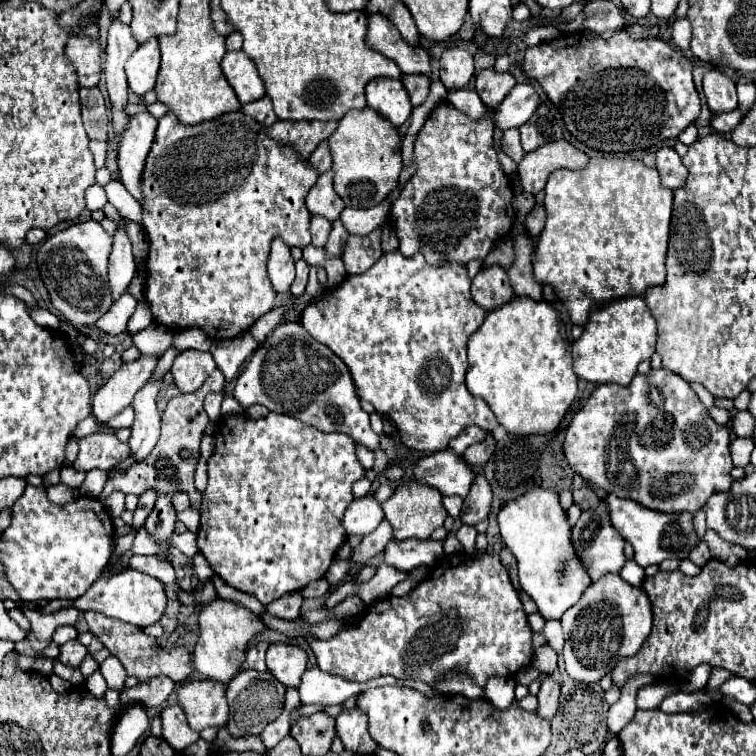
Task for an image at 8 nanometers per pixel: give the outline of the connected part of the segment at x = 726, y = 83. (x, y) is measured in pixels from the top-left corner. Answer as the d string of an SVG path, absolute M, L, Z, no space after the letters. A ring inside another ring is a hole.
M709 70L703 76L703 92L711 112L729 112L737 108L735 82L721 70Z

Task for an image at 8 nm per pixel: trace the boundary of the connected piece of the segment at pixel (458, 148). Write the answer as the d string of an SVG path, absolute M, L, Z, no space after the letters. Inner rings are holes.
M441 102L431 116L427 118L425 126L421 128L413 162L417 164L417 172L409 178L409 182L403 186L399 198L393 202L391 208L391 222L395 226L395 232L399 236L399 250L403 256L413 256L417 252L423 252L427 262L441 264L447 260L445 254L453 254L453 262L467 264L475 258L485 258L493 246L493 242L501 236L507 236L513 226L513 188L501 172L501 164L497 160L497 150L493 142L493 120L491 118L479 118L473 120L471 116L455 110L449 102Z

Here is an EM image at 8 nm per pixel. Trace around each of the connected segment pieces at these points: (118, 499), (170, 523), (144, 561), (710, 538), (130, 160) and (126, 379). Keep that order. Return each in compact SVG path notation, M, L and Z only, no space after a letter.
M113 492L111 496L107 496L107 500L103 502L107 512L111 514L111 518L119 518L121 512L125 510L125 494L123 492Z
M169 496L157 498L153 512L145 520L145 528L153 538L159 538L159 542L167 546L167 538L173 534L175 528L175 510Z
M133 556L133 558L129 560L129 566L131 566L133 570L151 574L151 576L163 580L165 584L177 582L175 570L173 570L173 566L171 566L167 560L159 560L159 558L155 558L155 556Z
M707 528L707 532L705 532L705 542L707 542L709 550L711 550L711 558L717 558L717 560L725 562L727 566L735 566L735 564L739 564L741 560L747 558L747 550L735 546L733 542L723 540L711 528Z
M149 112L135 114L131 116L131 130L123 134L123 142L119 146L121 182L137 202L143 202L141 192L143 166L155 140L155 130L157 130L157 118L153 118Z
M141 354L137 360L123 364L93 396L93 416L103 424L127 408L143 382L147 382L147 378L153 374L157 360L159 356Z

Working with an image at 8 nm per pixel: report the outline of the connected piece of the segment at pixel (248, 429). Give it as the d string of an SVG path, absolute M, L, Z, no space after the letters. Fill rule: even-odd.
M275 412L259 420L247 414L221 416L215 424L215 448L207 462L209 482L199 510L199 552L231 588L255 596L261 604L297 592L325 576L337 550L347 540L341 520L345 508L353 502L351 486L363 474L365 468L355 456L355 442L347 434L321 432L297 418Z

